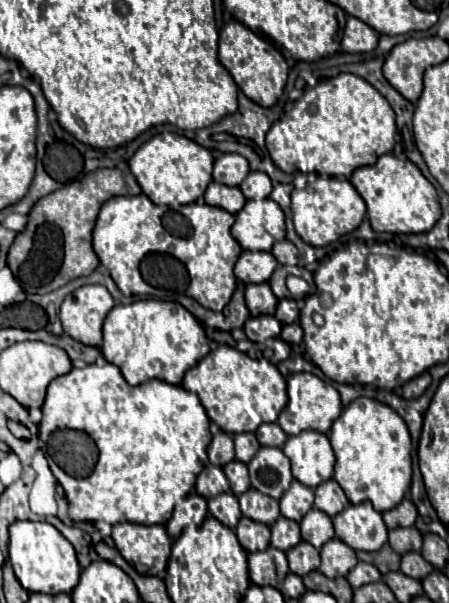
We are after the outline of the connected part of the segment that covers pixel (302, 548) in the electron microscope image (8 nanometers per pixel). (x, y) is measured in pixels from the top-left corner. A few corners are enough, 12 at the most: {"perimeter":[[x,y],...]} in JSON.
{"perimeter":[[303,540],[287,552],[289,570],[319,568],[319,550]]}

